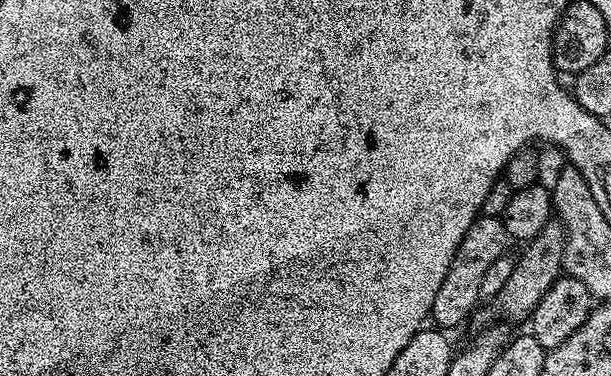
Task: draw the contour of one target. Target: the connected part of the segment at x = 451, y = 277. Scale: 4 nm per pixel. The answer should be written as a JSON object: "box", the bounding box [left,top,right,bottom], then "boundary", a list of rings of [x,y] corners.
{"box":[430,215,508,330],"boundary":[[[479,215],[474,224],[464,234],[456,254],[452,258],[452,266],[448,266],[448,274],[444,274],[444,282],[440,282],[440,290],[436,293],[436,302],[432,302],[430,316],[439,329],[451,330],[462,324],[474,312],[474,307],[483,299],[480,286],[484,282],[484,274],[496,262],[496,258],[507,255],[508,237],[506,227],[496,216]]]}

